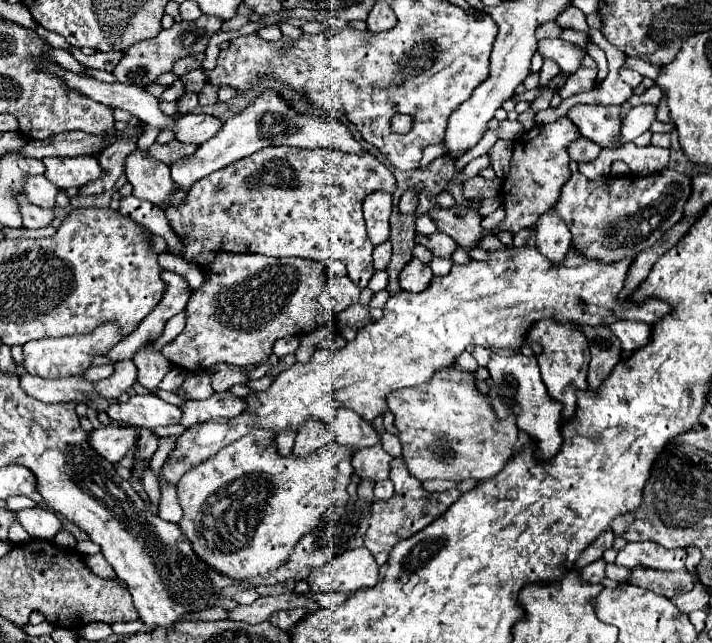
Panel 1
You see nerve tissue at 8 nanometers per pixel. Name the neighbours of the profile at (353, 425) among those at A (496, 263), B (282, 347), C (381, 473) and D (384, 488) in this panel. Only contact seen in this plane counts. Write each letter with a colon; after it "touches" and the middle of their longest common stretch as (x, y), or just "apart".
A: touches (350, 409)
B: apart
C: touches (368, 446)
D: apart

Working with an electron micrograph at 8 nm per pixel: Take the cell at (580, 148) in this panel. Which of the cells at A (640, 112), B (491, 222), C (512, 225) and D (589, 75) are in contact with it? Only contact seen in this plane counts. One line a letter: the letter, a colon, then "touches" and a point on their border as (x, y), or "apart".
A: apart
B: apart
C: touches (569, 145)
D: apart

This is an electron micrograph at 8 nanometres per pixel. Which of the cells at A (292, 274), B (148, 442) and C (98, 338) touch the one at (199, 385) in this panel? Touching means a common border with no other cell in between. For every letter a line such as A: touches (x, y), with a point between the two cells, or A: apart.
A: touches (196, 369)
B: apart
C: apart

